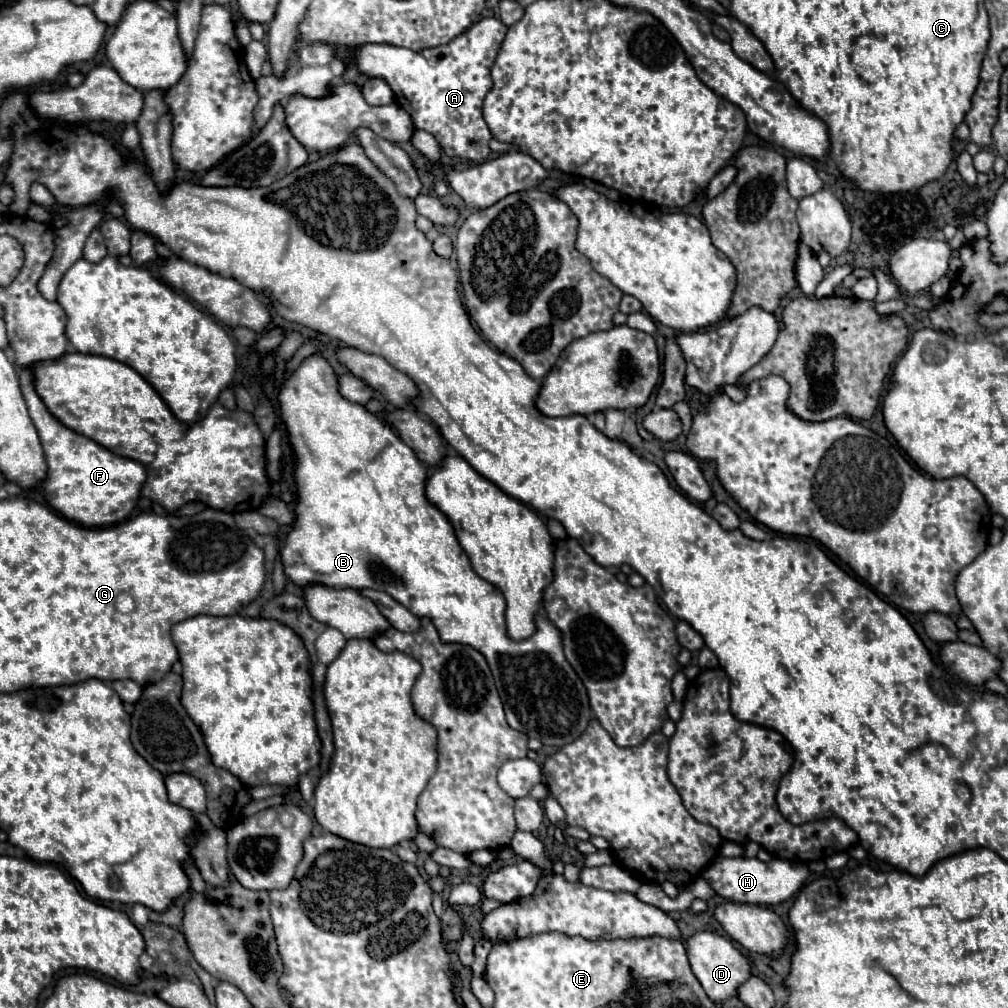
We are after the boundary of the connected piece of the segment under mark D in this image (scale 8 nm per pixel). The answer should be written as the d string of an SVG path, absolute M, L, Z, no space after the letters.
M697 932L689 938L689 964L695 974L695 978L701 982L705 994L713 1002L725 1002L733 996L739 994L739 988L751 978L751 962L723 936L713 934L713 932Z

